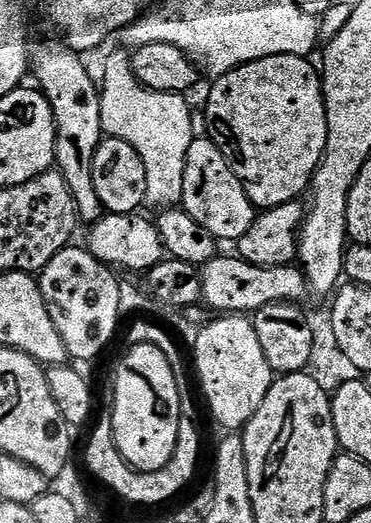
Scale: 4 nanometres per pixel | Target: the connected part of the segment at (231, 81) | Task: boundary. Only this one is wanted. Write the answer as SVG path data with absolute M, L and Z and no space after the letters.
M281 54L269 58L257 59L255 62L245 63L230 70L223 77L214 78L211 94L207 97L207 129L206 136L211 138L212 143L225 155L229 167L237 175L237 179L247 188L247 194L251 204L256 210L272 209L278 205L284 205L290 201L298 201L308 192L311 178L315 170L319 168L323 160L323 152L327 146L327 103L323 100L323 79L318 68L310 65L311 61L306 57L297 55Z

